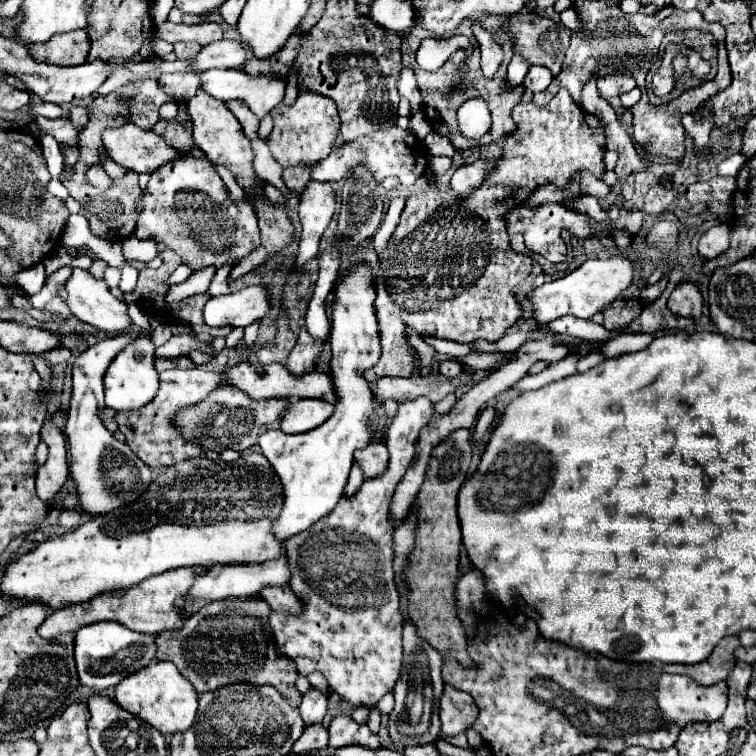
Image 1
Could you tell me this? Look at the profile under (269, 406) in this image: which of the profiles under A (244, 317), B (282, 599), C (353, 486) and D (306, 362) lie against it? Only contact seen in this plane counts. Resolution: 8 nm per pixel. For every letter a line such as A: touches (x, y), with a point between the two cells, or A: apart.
A: apart
B: apart
C: apart
D: apart

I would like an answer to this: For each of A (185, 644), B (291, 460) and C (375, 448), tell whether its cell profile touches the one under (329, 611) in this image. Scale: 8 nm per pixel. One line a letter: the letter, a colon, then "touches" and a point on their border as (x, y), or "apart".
A: touches (278, 647)
B: touches (316, 521)
C: touches (386, 463)

